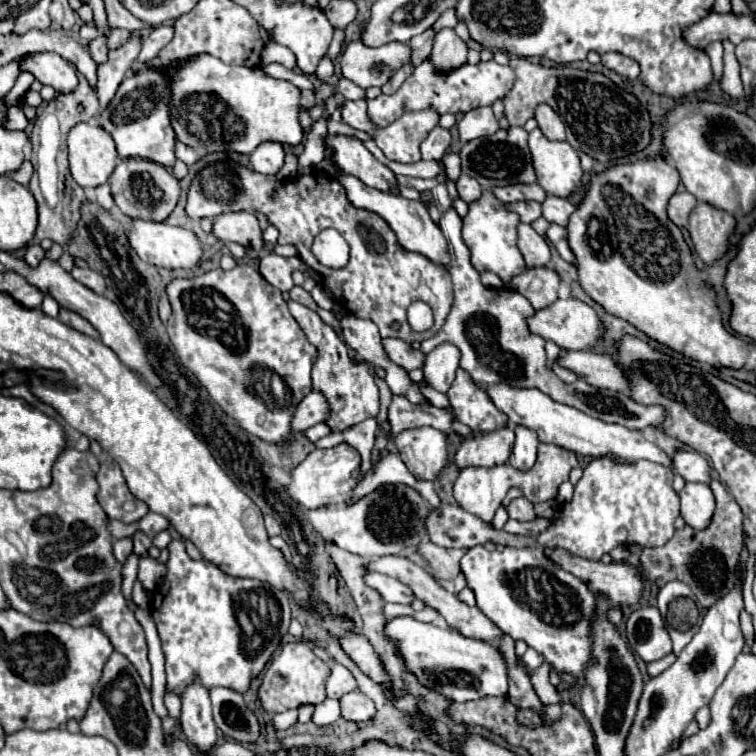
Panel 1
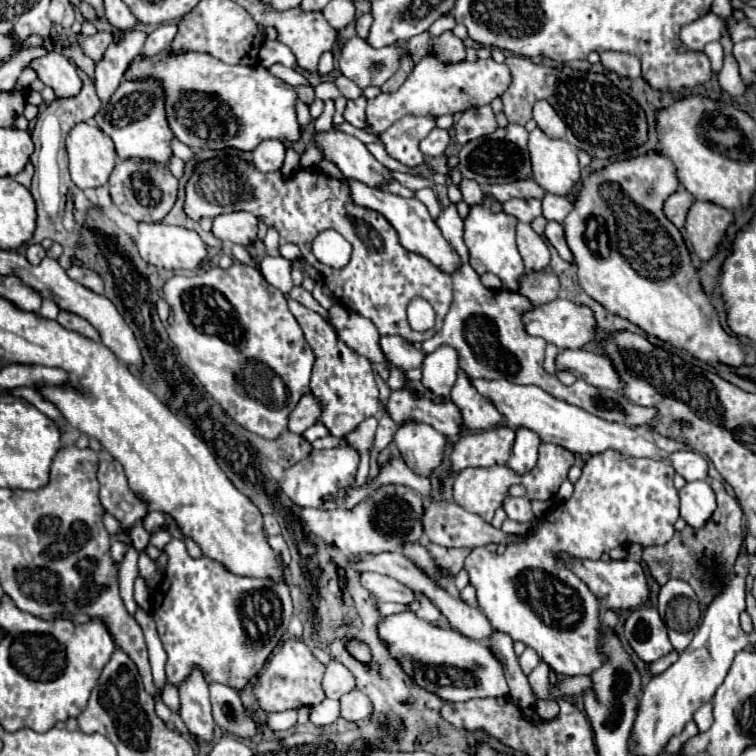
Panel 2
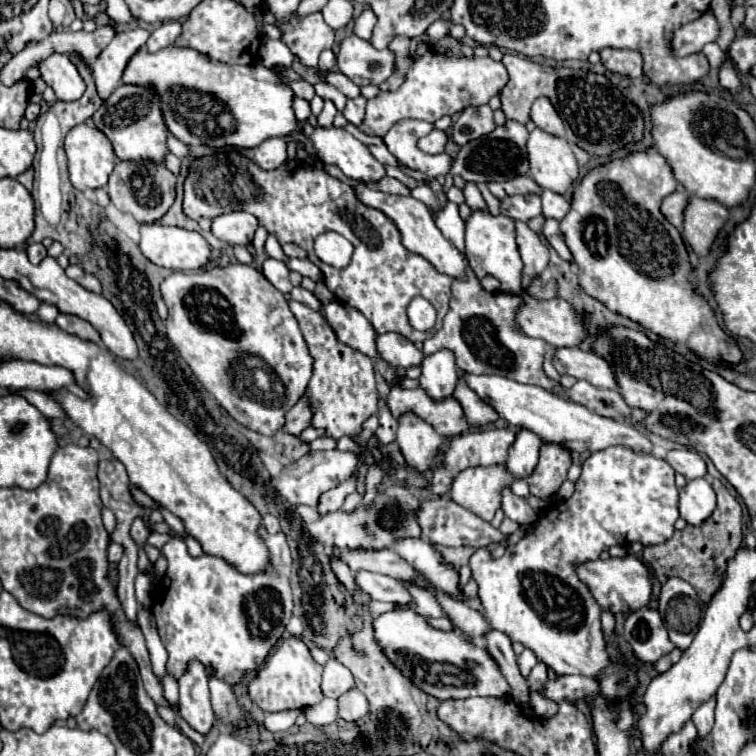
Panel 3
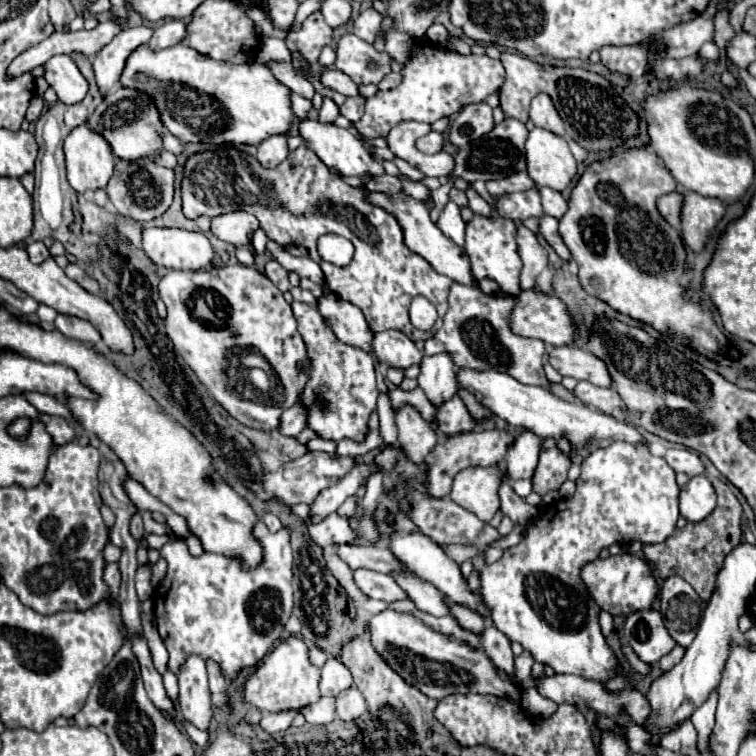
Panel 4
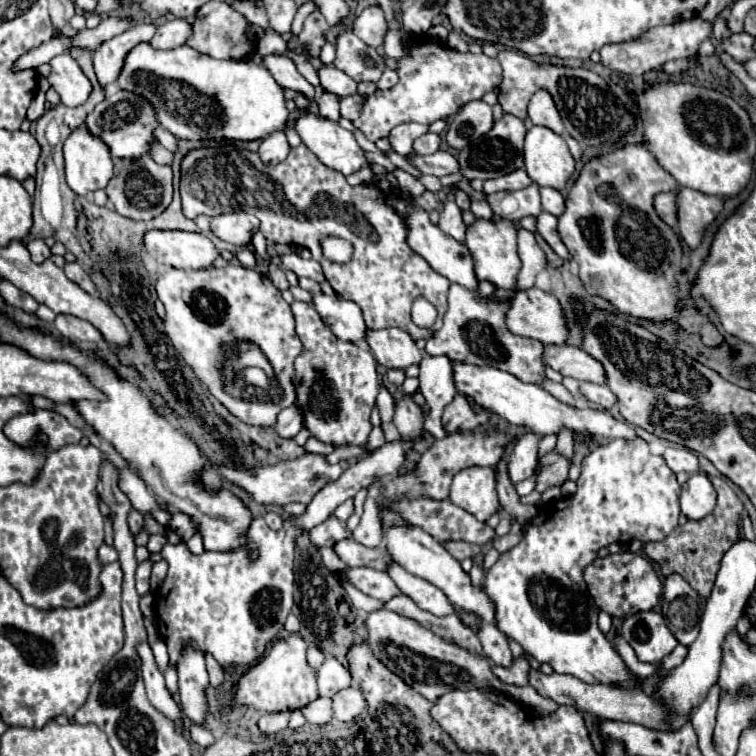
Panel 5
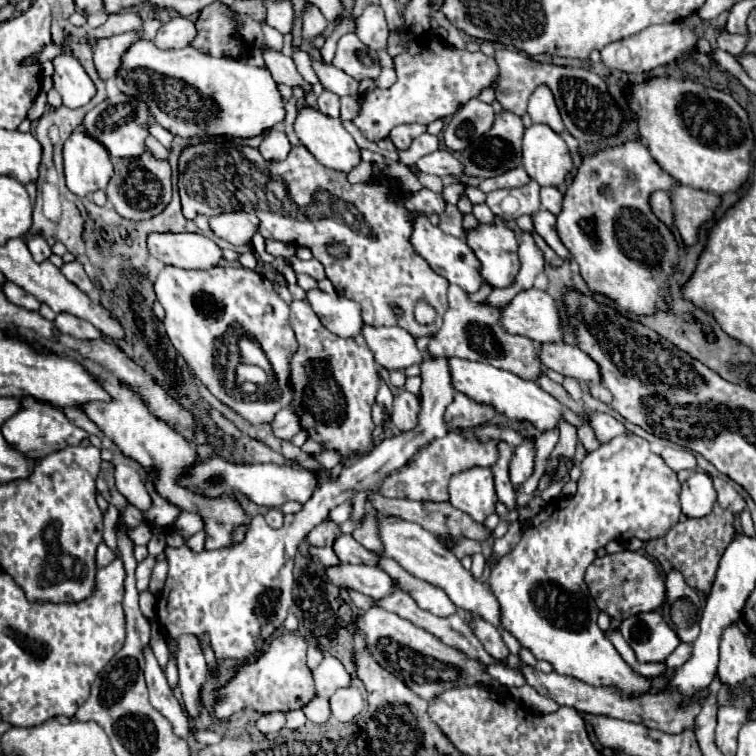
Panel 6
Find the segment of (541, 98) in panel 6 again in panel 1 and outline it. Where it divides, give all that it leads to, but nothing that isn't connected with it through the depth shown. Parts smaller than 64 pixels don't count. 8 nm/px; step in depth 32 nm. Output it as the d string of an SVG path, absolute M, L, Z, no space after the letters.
M540 104L536 108L536 116L538 120L538 128L542 130L542 134L548 138L548 140L564 140L566 134L564 134L564 124L560 122L558 114L546 106L546 104Z

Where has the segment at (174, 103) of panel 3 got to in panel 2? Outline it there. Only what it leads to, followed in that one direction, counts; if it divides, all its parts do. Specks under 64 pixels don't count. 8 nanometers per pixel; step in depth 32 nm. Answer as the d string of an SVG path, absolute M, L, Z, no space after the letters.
M158 54L154 58L134 60L126 78L154 76L166 92L166 114L174 136L194 150L236 148L252 152L264 140L298 142L300 124L296 120L296 88L274 78L262 64L228 66L210 54Z

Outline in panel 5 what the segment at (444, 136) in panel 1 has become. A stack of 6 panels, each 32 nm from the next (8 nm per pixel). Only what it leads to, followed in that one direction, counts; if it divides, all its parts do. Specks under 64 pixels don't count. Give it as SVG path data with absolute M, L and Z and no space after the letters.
M428 132L414 142L414 150L416 150L416 154L434 154L436 150L440 150L440 140L442 140L440 134Z

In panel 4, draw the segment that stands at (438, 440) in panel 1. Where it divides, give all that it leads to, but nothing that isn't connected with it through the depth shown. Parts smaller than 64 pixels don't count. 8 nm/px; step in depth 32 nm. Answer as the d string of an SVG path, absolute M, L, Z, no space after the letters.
M404 406L402 410L398 410L396 426L398 426L398 444L404 450L406 458L422 466L424 458L438 444L436 432L412 406Z

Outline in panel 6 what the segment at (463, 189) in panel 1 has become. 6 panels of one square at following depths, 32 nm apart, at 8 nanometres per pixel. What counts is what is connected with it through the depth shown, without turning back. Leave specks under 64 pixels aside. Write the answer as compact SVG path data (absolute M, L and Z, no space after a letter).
M474 204L474 206L472 206L472 214L476 216L478 222L484 222L484 224L494 222L494 218L496 218L496 216L490 212L490 208L488 208L486 204Z

